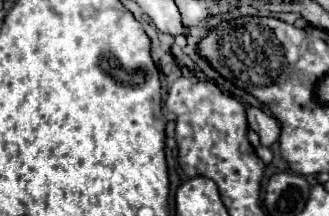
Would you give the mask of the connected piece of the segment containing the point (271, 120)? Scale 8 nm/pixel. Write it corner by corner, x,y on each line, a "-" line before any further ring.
258,108
248,110
248,126
254,132
258,132
262,146
272,146
280,136
280,126
278,126
276,118
270,114
264,114

